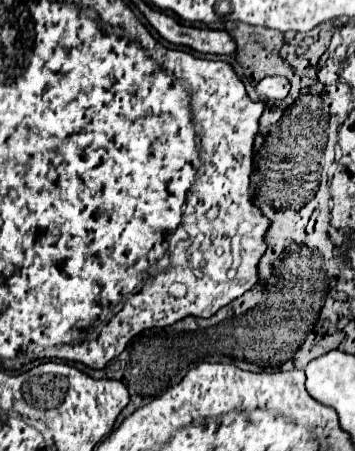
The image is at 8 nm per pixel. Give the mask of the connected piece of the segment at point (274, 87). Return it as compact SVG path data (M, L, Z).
M282 76L264 78L256 84L256 92L264 98L270 98L270 100L284 100L288 96L288 90L290 90L290 84Z

